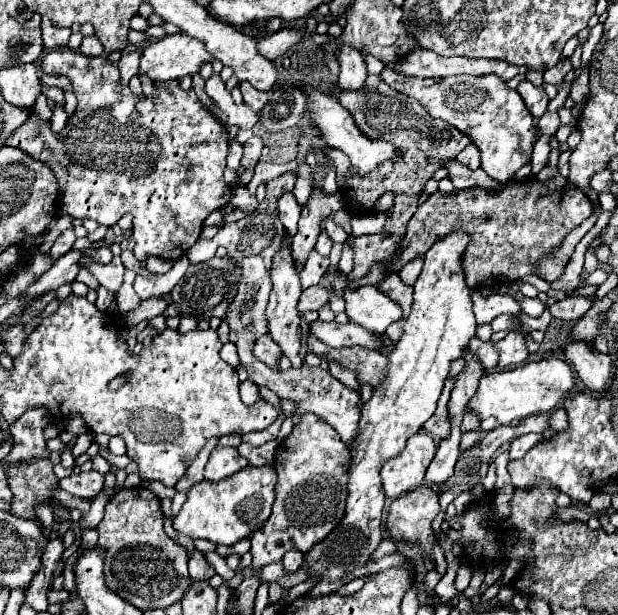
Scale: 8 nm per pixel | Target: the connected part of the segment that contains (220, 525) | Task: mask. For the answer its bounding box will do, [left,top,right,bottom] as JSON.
[173,465,277,545]

